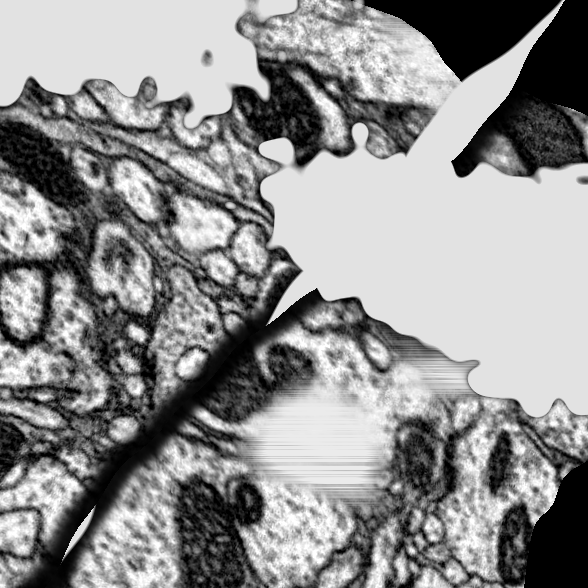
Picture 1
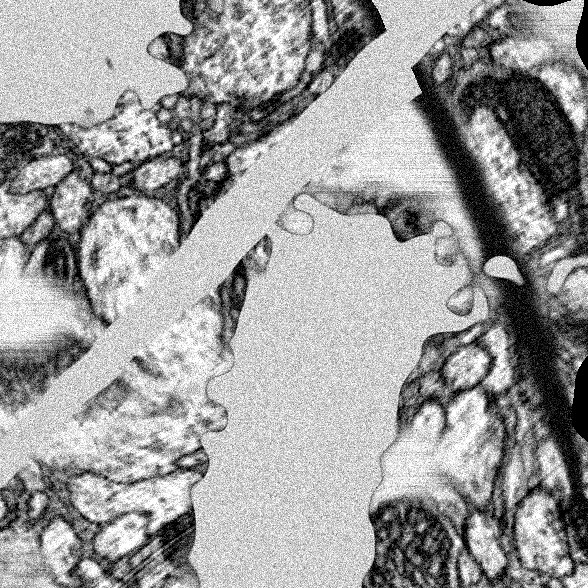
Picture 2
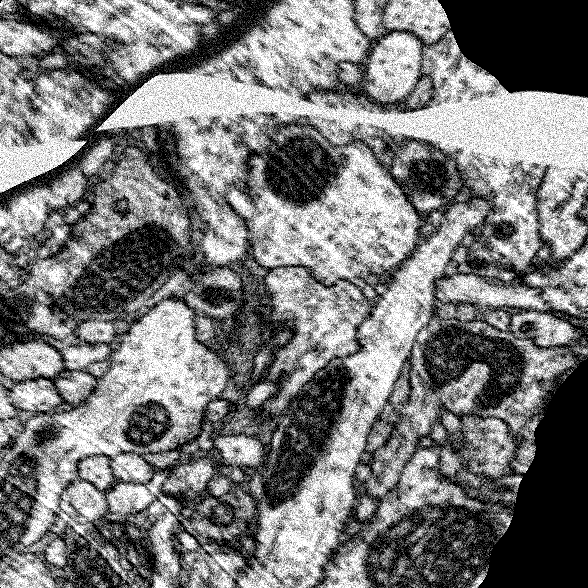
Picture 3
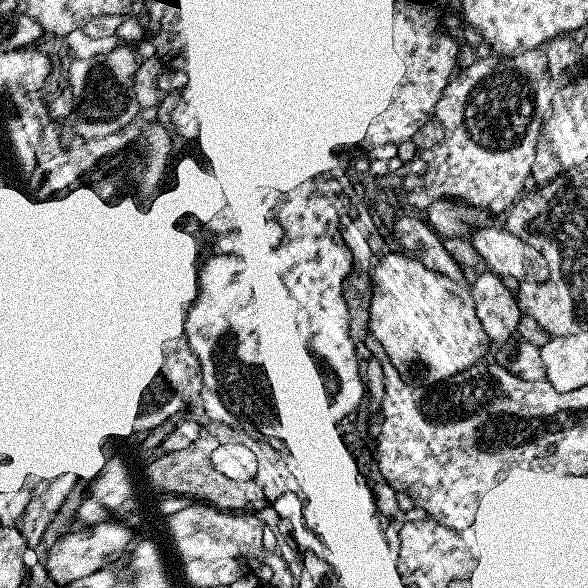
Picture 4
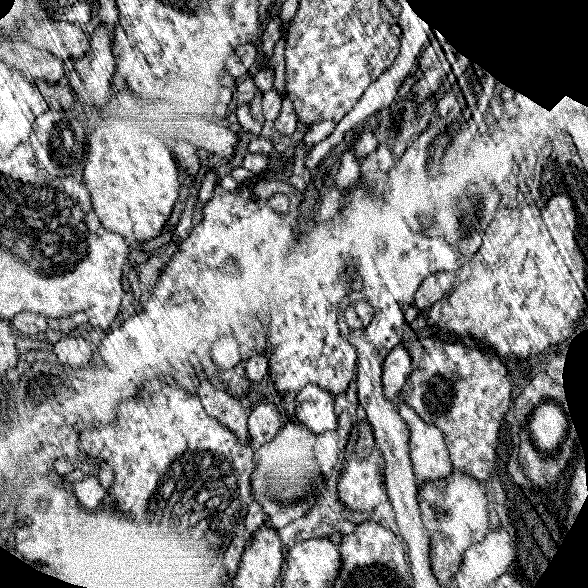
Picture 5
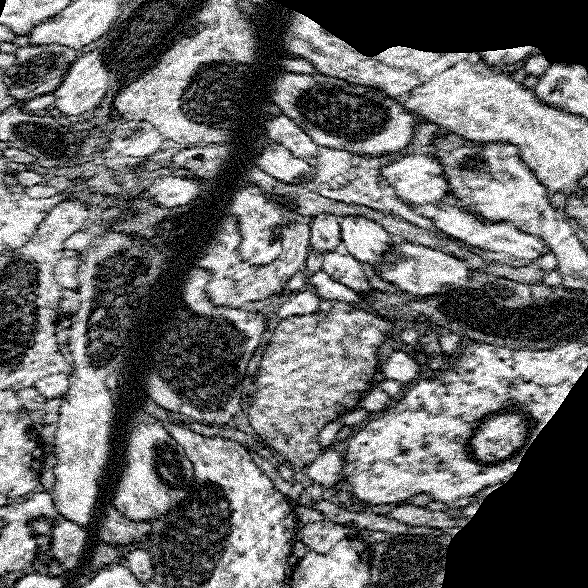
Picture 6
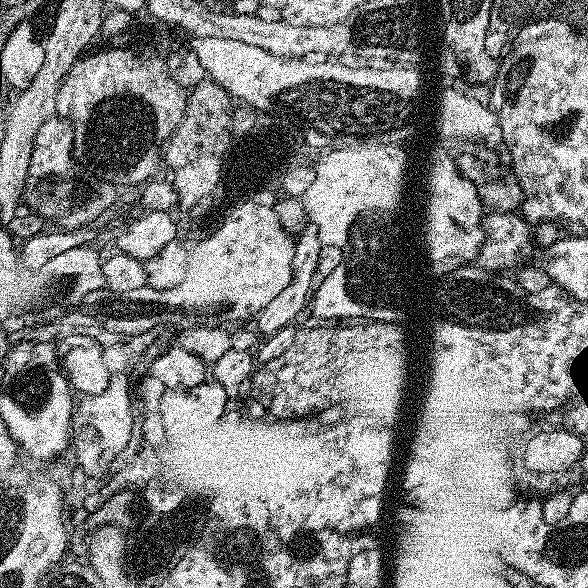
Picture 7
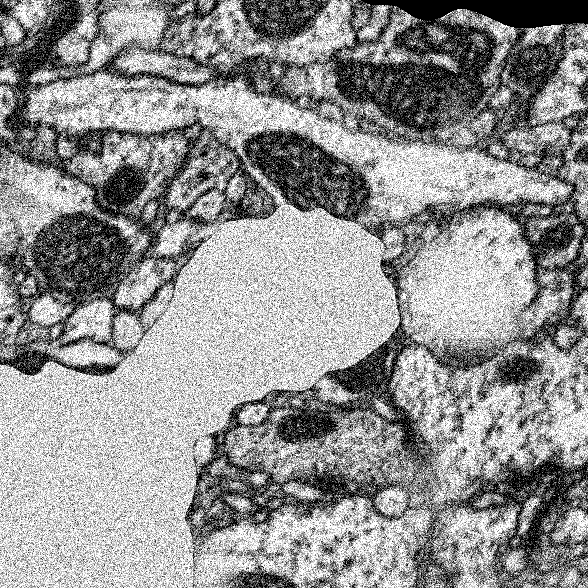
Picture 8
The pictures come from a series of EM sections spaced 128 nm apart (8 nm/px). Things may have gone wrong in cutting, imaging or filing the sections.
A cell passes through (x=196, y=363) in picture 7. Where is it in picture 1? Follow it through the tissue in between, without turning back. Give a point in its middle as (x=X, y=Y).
(x=195, y=222)

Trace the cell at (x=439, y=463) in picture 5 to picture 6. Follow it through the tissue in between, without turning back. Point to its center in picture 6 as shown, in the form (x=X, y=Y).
(x=290, y=134)

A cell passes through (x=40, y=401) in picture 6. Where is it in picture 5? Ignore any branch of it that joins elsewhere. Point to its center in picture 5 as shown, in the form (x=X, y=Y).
(x=246, y=92)

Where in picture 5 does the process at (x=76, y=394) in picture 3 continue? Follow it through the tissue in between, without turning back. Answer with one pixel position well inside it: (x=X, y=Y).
(x=315, y=410)

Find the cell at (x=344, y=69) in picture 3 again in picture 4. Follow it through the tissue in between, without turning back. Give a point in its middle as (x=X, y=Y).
(x=520, y=359)

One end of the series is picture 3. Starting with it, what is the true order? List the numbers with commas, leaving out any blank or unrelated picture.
3, 8, 7, 6, 1, 4, 2, 5

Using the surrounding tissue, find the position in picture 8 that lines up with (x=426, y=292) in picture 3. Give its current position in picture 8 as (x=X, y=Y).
(x=470, y=167)

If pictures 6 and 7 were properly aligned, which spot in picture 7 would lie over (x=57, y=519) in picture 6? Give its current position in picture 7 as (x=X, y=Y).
(x=510, y=125)

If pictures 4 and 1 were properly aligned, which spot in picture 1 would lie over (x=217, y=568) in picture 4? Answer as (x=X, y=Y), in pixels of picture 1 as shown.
(x=99, y=316)

